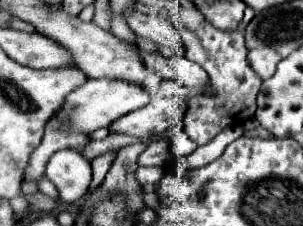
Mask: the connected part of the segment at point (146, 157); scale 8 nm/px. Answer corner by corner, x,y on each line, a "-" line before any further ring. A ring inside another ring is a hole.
168,140
151,142
146,150
138,157
139,166
164,166
170,158

